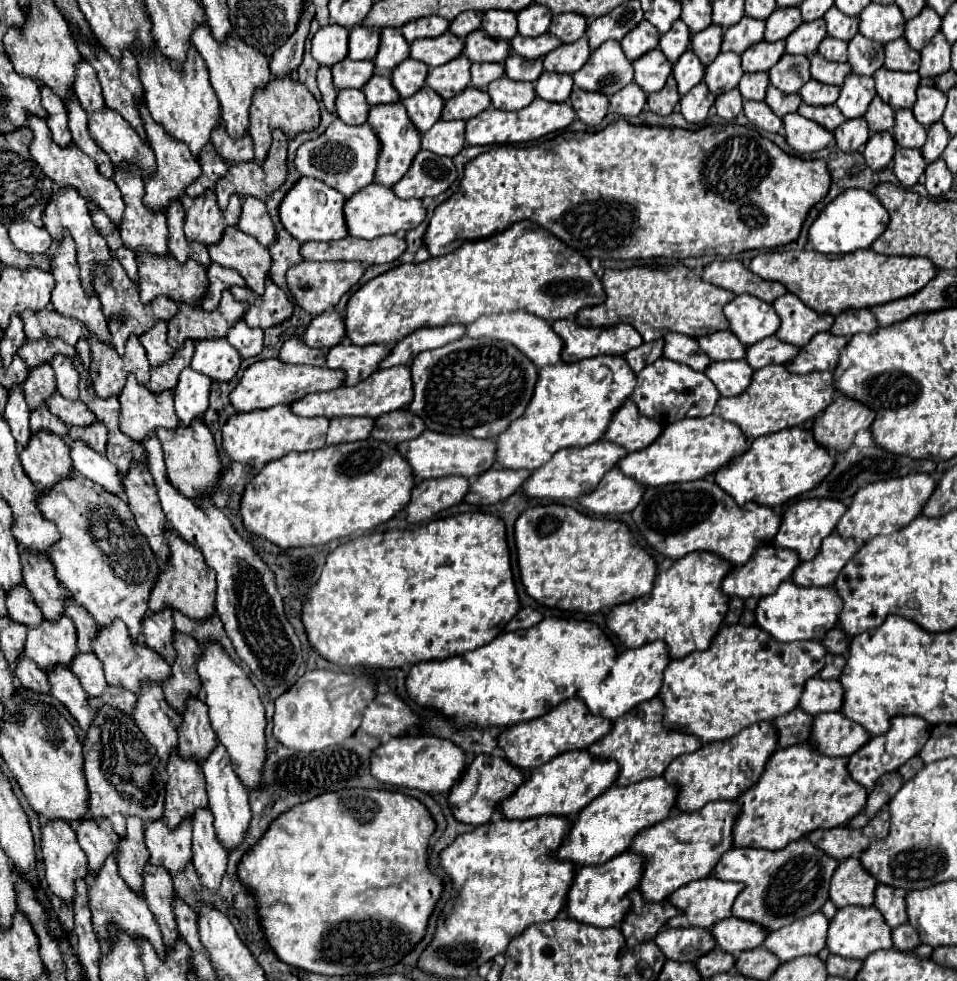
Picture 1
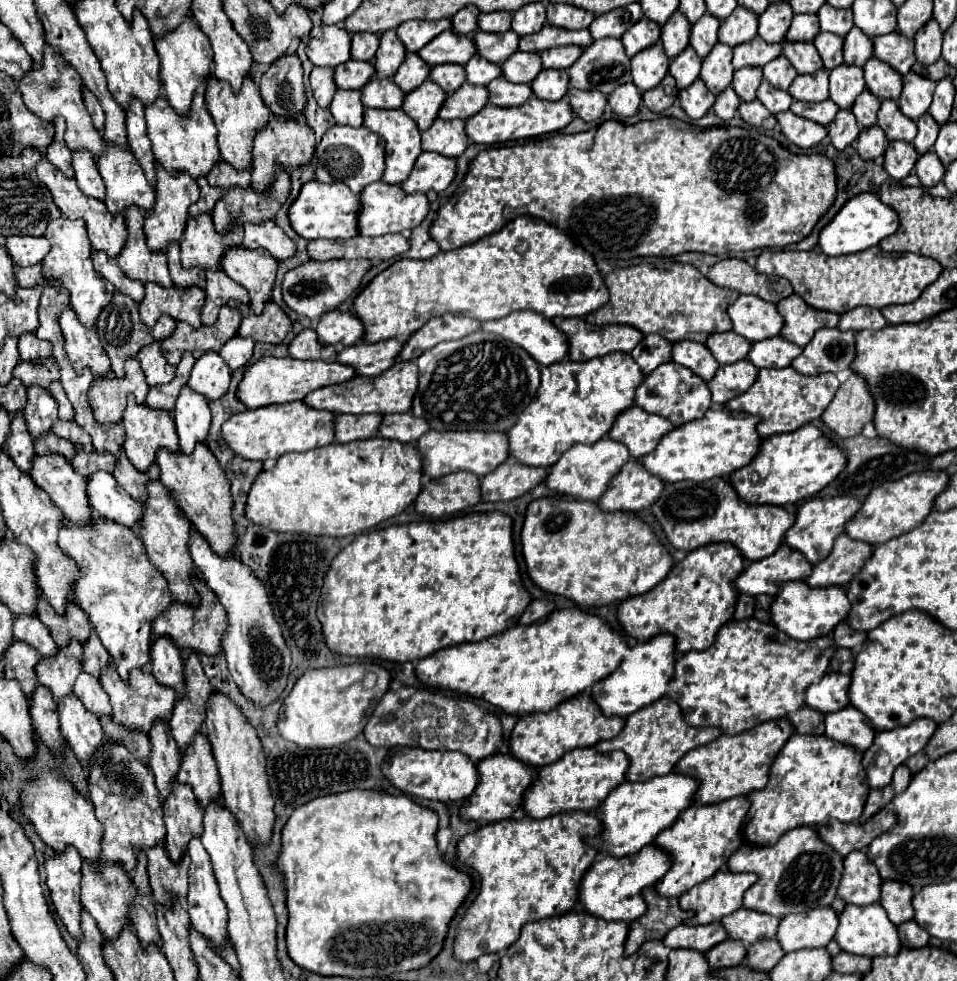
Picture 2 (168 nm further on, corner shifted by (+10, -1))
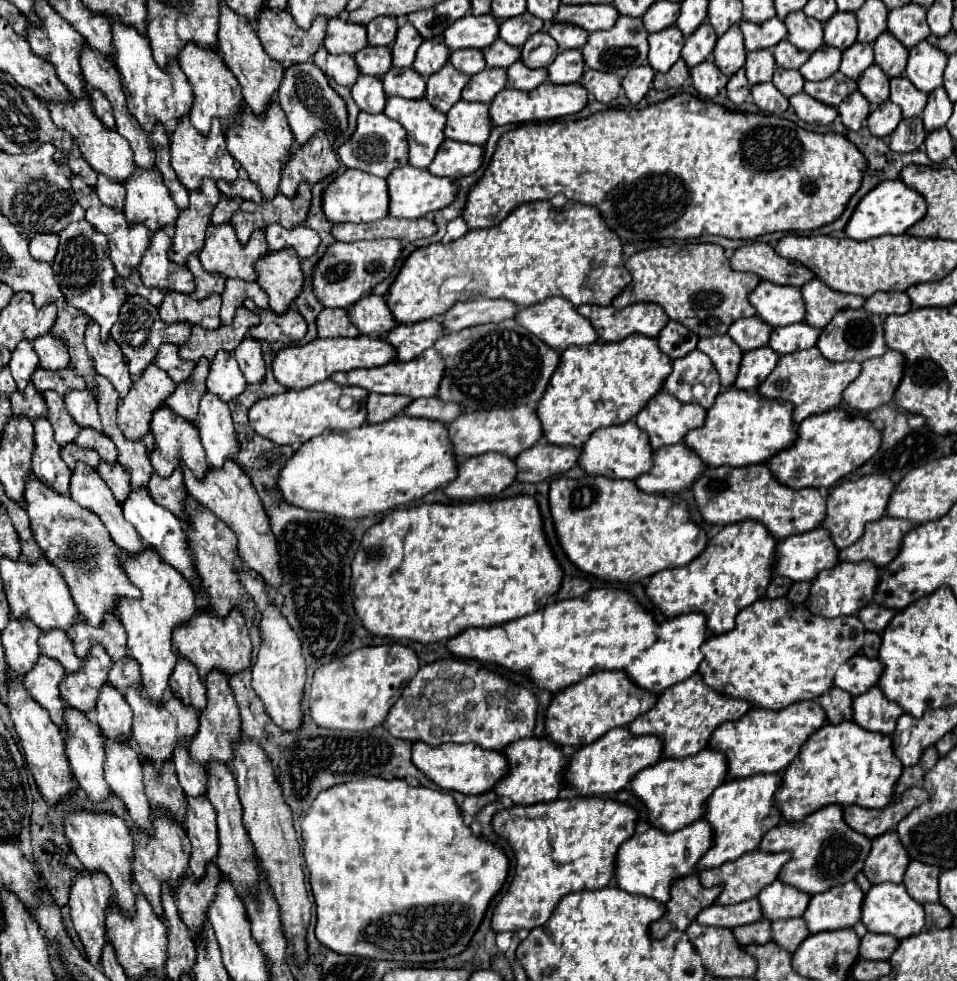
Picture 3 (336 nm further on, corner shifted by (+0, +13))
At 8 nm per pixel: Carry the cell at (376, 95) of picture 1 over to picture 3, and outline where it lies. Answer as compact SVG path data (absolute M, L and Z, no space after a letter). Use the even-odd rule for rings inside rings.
M391 68L385 76L383 76L383 88L387 96L401 96L401 98L409 98L409 100L419 100L425 96L425 82L423 78L413 70L399 70L399 68Z

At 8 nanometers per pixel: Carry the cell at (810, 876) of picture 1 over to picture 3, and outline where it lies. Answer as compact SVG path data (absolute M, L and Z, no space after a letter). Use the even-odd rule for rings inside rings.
M831 804L817 810L815 814L809 814L799 822L783 822L783 828L781 824L775 826L763 836L759 850L763 852L791 850L793 858L791 862L787 862L787 868L783 868L779 880L795 888L801 888L803 892L819 894L823 890L829 890L831 886L839 886L843 882L853 880L863 870L865 858L871 852L871 838L849 828L843 820L843 806Z

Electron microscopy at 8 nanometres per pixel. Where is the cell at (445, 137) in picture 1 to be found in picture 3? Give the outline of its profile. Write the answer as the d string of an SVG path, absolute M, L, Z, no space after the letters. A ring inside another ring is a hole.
M459 100L447 112L445 138L469 144L485 144L489 132L491 132L491 118L487 104Z

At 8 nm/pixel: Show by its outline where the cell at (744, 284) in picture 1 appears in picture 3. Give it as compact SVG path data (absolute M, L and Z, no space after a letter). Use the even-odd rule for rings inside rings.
M753 242L735 250L731 258L731 268L739 272L759 274L763 280L771 280L781 286L803 286L813 280L815 274L787 258L781 258L769 244Z

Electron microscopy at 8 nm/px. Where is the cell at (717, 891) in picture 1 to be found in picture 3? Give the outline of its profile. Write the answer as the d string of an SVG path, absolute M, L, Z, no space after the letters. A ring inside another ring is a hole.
M753 850L753 852L747 852L747 854L739 856L737 860L731 860L731 862L721 864L719 868L703 870L703 872L701 872L701 882L703 882L703 886L707 886L707 888L717 886L717 884L723 884L723 892L721 892L721 896L717 898L717 904L737 904L737 902L755 898L765 886L769 886L773 880L777 880L781 868L783 868L789 860L791 860L791 854L789 854L789 852L771 854L771 852Z

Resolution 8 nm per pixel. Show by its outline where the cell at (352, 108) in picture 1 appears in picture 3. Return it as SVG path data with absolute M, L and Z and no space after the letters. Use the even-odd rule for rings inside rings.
M359 76L351 88L351 94L359 106L359 110L369 114L379 114L385 108L387 96L383 92L383 82L377 76Z

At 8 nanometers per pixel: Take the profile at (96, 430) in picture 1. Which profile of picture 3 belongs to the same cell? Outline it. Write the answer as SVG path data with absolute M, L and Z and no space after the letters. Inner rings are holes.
M101 462L97 472L107 482L107 486L113 490L113 494L119 502L127 498L131 486L127 482L127 472L123 472L123 466L107 466L107 462Z

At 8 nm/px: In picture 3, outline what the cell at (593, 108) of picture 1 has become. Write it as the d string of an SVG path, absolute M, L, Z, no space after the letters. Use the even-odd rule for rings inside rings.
M585 70L581 84L587 88L587 92L603 104L609 104L617 98L621 88L621 78L617 74L599 72L599 70Z

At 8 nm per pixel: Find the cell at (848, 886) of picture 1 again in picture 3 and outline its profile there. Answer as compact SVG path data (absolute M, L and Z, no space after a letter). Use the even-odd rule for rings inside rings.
M893 830L873 840L873 848L865 862L863 872L871 880L871 884L881 884L881 882L901 884L907 864L909 864L909 854Z

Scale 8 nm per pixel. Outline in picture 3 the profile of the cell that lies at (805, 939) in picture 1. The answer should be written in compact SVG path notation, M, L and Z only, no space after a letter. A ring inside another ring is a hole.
M855 880L815 894L803 914L811 932L851 928L861 920L863 890Z

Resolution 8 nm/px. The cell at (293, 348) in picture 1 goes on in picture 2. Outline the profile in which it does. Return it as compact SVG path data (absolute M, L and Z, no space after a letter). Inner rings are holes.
M307 328L301 334L297 334L289 344L289 356L297 360L325 360L333 362L337 354L337 348L323 346L315 338L315 330Z

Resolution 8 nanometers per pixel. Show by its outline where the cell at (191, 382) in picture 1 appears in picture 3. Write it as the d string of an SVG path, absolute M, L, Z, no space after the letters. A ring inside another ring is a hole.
M207 392L201 398L199 418L195 420L207 460L213 468L223 468L225 460L235 460L239 454L239 438L231 422L231 410L225 402L219 402L215 394Z

